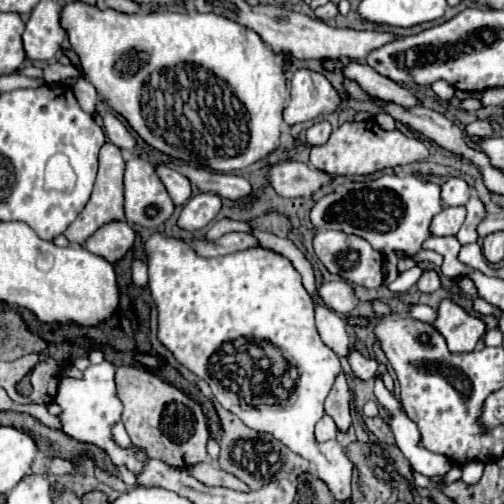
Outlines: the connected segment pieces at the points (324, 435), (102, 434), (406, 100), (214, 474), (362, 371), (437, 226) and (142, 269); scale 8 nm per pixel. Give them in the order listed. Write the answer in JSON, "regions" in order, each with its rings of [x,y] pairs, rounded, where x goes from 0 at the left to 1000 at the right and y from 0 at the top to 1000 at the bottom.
{"regions":[[[[643,823],[627,839],[627,871],[631,875],[655,875],[655,871],[667,871],[667,863],[671,863],[671,851],[667,851],[663,835],[651,823]]],[[[202,716],[194,724],[179,724],[167,736],[167,748],[159,756],[127,748],[115,764],[115,780],[111,780],[107,796],[119,800],[119,808],[123,808],[119,835],[123,835],[123,855],[131,863],[139,863],[143,871],[163,875],[163,879],[194,883],[202,895],[210,895],[218,903],[218,911],[230,923],[250,923],[254,931],[274,938],[282,931],[282,919],[294,907],[274,887],[238,891],[218,867],[218,843],[238,835],[238,819],[242,819],[242,800],[238,800],[238,788],[230,780],[226,740],[230,740],[230,728],[218,716]]],[[[694,121],[687,129],[675,133],[675,145],[683,157],[710,165],[710,173],[738,188],[738,192],[754,192],[762,200],[782,200],[798,212],[821,212],[833,208],[829,196],[798,169],[782,165],[778,157],[754,149],[750,141],[742,141],[734,129],[726,125],[710,125],[710,121]]],[[[393,919],[393,923],[381,923],[373,931],[373,938],[381,946],[393,946],[393,954],[401,954],[405,962],[417,962],[417,966],[452,966],[452,970],[464,970],[464,974],[496,974],[476,950],[468,950],[464,942],[456,938],[444,938],[437,935],[429,923],[421,919]]],[[[694,696],[690,700],[690,716],[694,716],[698,736],[702,736],[706,748],[714,748],[714,752],[746,748],[746,728],[750,728],[746,712],[722,712],[710,696]]],[[[881,411],[869,431],[853,442],[853,462],[881,470],[881,466],[905,466],[913,446],[921,442],[925,415],[921,411]]],[[[270,518],[262,530],[262,562],[278,573],[286,573],[294,565],[294,534],[286,518]]]]}

